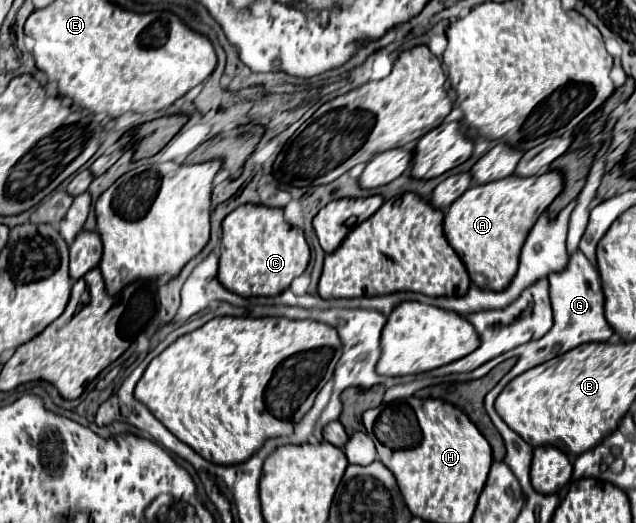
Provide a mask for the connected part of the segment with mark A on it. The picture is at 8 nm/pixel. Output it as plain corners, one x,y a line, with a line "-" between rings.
547,171
533,177
505,177
495,183
469,187
447,211
443,219
443,231
449,245
461,257
471,281
485,291
505,289
519,265
519,251
527,239
527,233
539,219
539,215
561,193
563,177
557,171

